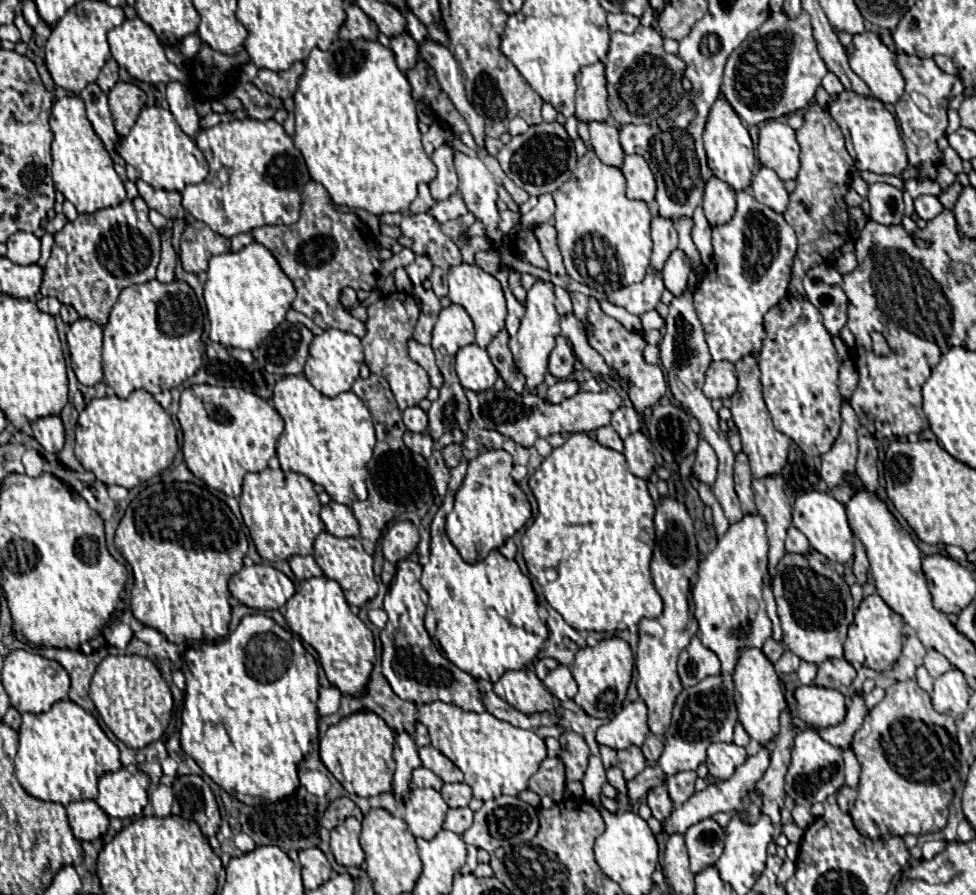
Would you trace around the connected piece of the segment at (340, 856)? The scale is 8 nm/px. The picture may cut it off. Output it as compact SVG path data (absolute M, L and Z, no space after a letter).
M350 816L330 832L330 848L340 866L360 866L364 852L360 848L360 822Z

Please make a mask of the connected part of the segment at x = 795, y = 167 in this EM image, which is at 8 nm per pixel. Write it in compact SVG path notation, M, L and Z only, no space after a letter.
M768 120L758 130L758 160L782 180L794 180L800 170L800 146L796 132L778 120Z

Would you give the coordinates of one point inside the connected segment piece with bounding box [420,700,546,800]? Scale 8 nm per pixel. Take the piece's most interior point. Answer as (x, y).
(497, 758)

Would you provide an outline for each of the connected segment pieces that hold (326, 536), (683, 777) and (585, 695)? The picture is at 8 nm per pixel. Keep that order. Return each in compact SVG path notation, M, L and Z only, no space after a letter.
M320 532L314 540L314 558L318 566L322 568L324 576L336 580L342 586L342 592L352 606L364 606L368 600L372 600L378 592L378 584L372 572L372 556L364 552L358 538L336 538L330 532Z
M678 772L672 776L672 782L668 780L668 794L674 806L684 804L694 794L694 780L696 772Z
M606 638L600 640L596 646L586 646L576 652L576 660L570 666L574 680L578 682L578 694L574 696L574 702L590 716L600 718L600 720L610 720L614 718L622 702L626 698L626 690L632 678L632 668L634 668L634 656L630 650L630 644L624 642L622 638Z

